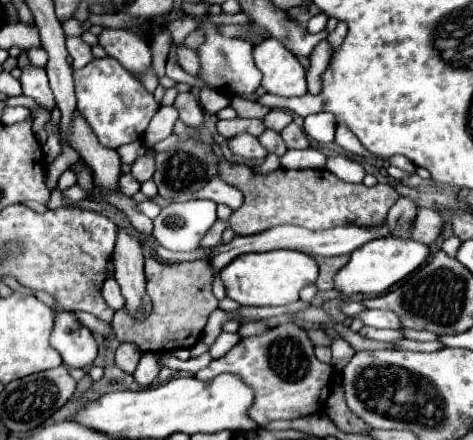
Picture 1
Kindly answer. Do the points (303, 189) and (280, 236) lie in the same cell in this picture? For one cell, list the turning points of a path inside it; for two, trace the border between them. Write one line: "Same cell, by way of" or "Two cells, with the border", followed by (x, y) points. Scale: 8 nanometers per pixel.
Two cells, with the border (236, 236), (256, 235), (281, 225), (296, 225), (315, 231), (352, 224), (363, 227), (374, 226)

